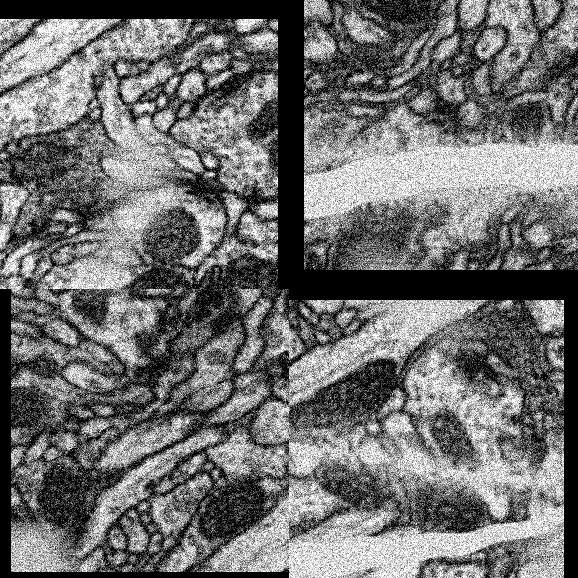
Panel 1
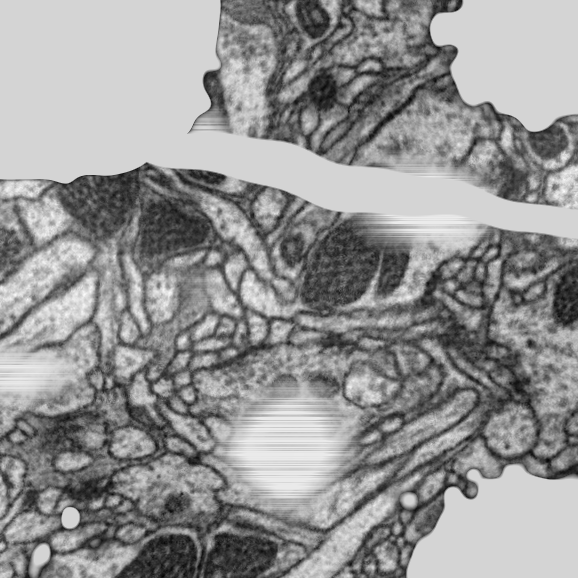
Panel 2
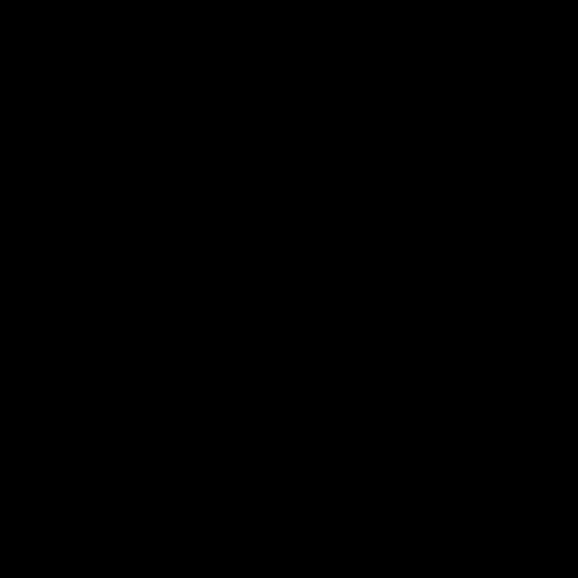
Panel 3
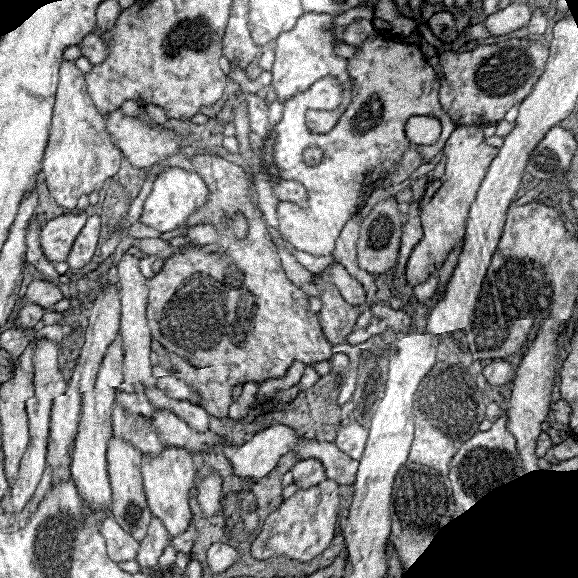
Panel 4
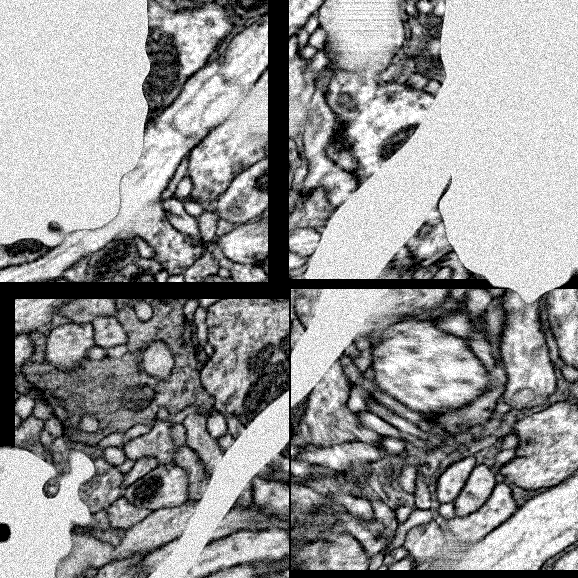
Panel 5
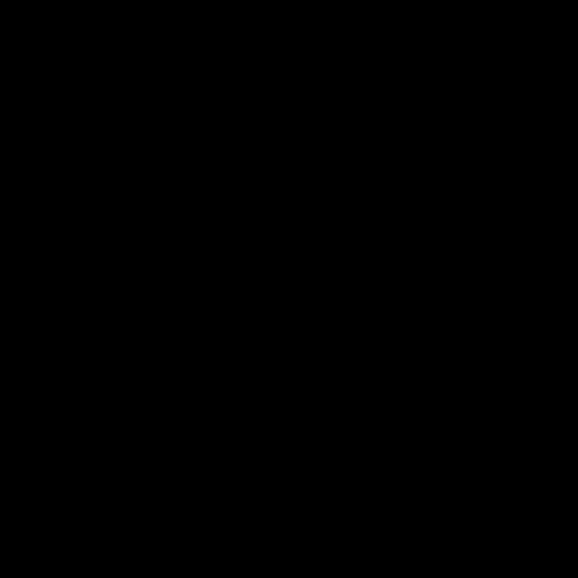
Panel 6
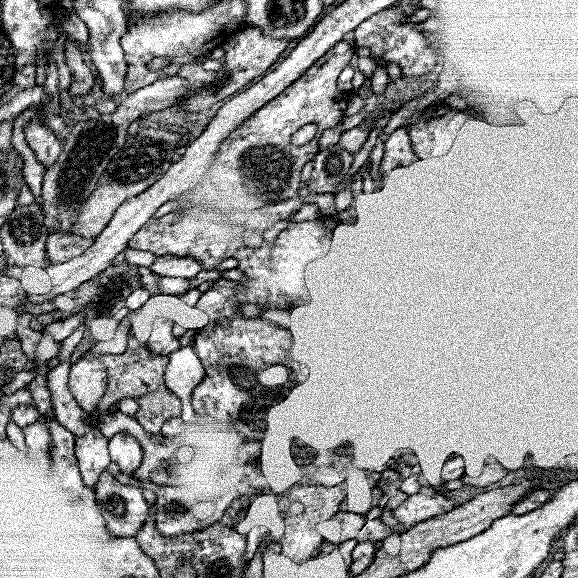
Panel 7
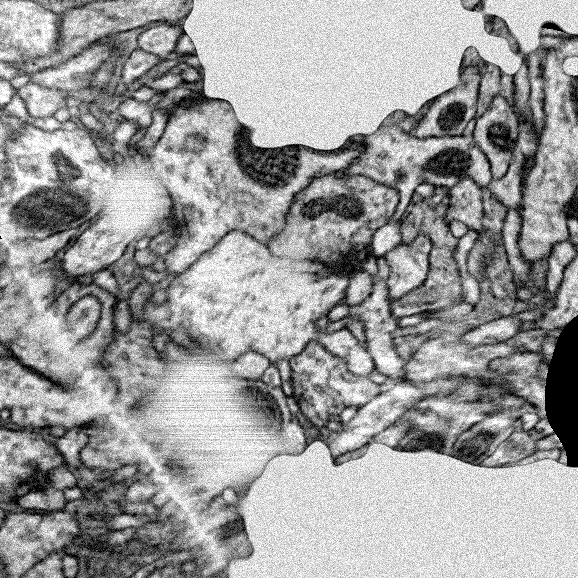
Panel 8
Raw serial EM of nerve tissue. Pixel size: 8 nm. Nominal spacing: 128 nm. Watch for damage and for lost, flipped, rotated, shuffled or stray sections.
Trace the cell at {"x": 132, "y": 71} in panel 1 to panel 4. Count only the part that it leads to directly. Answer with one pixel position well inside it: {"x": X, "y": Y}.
{"x": 350, "y": 438}

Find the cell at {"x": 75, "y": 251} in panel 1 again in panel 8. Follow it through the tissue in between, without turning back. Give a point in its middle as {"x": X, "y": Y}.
{"x": 466, "y": 203}

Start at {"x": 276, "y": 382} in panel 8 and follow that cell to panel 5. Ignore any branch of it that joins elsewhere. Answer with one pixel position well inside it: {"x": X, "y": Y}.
{"x": 253, "y": 191}

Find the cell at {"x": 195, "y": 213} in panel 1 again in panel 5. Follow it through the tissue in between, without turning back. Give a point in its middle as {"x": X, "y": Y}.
{"x": 159, "y": 442}

